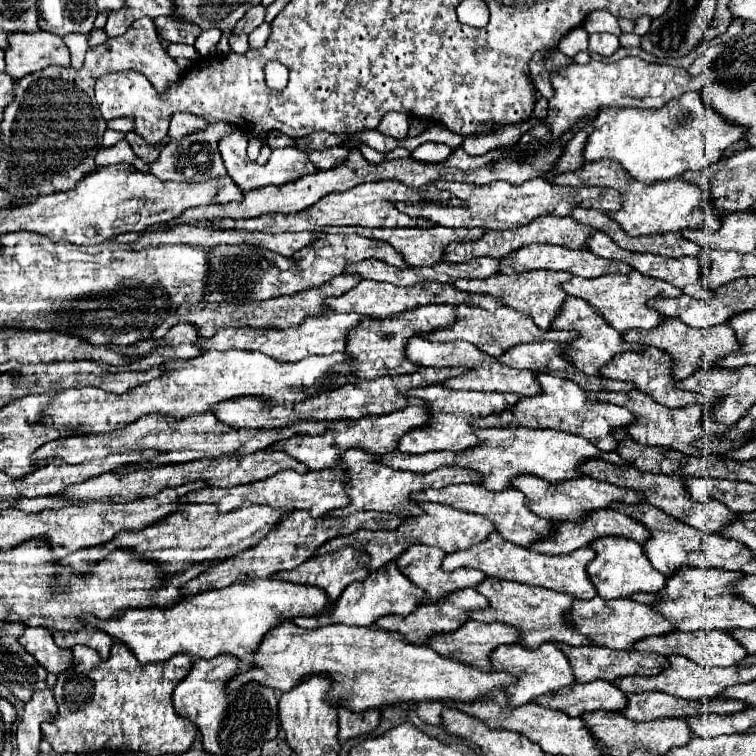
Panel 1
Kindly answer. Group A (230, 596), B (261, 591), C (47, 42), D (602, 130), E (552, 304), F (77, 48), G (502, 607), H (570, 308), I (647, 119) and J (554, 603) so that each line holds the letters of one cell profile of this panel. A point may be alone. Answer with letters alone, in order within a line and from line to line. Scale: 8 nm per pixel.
A B
C
D I
E
F
G J
H

